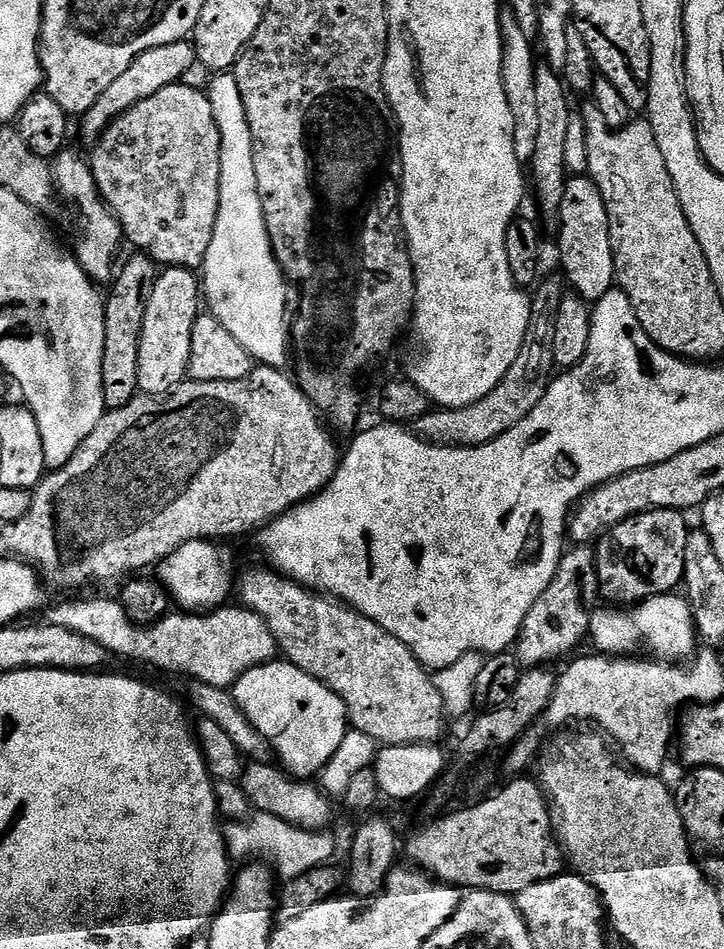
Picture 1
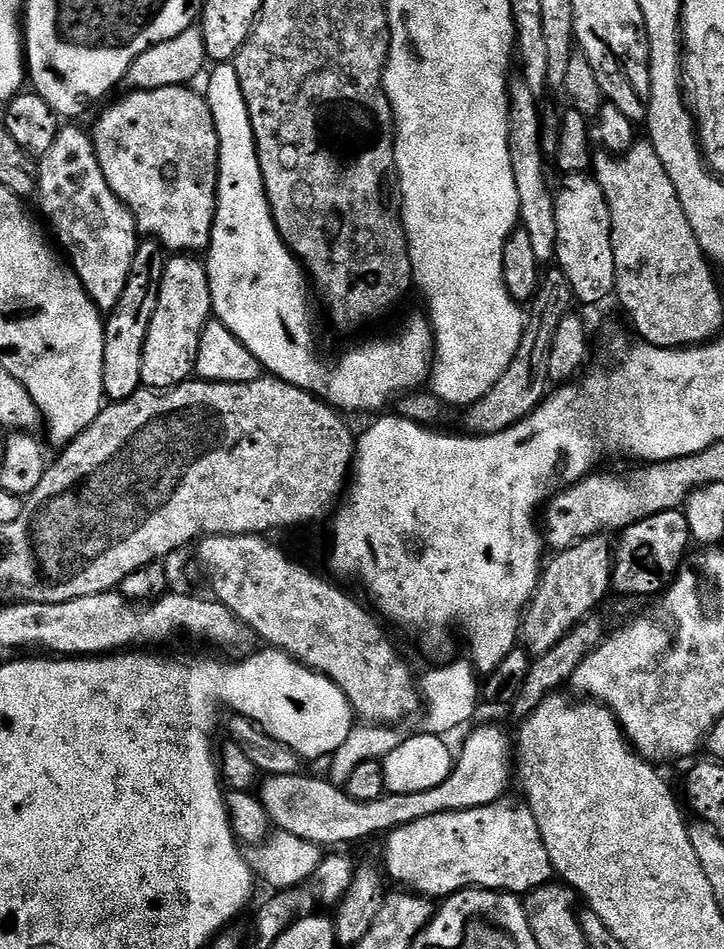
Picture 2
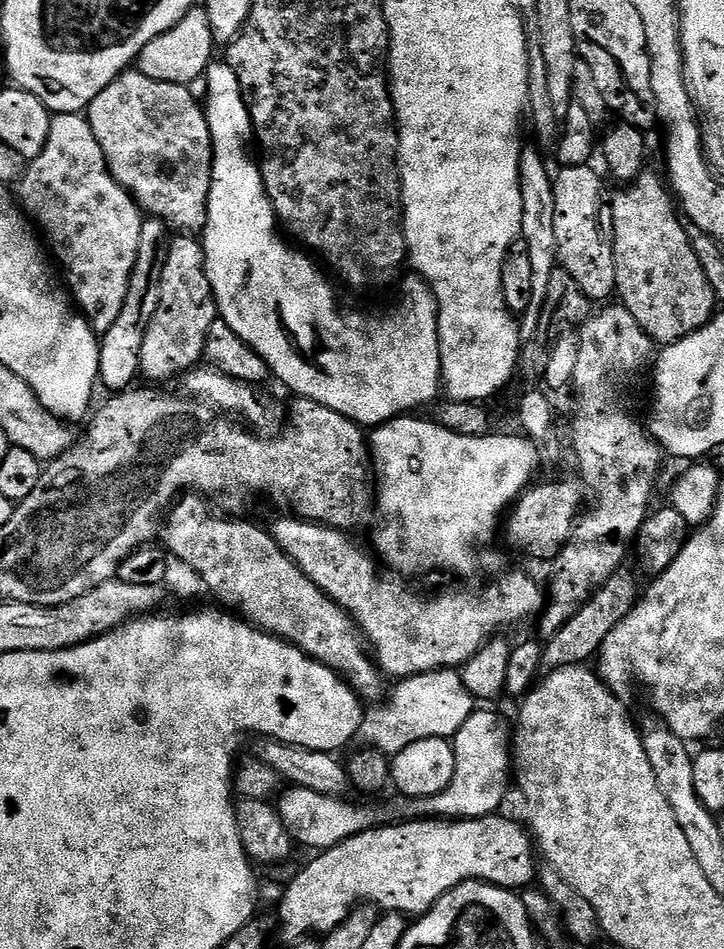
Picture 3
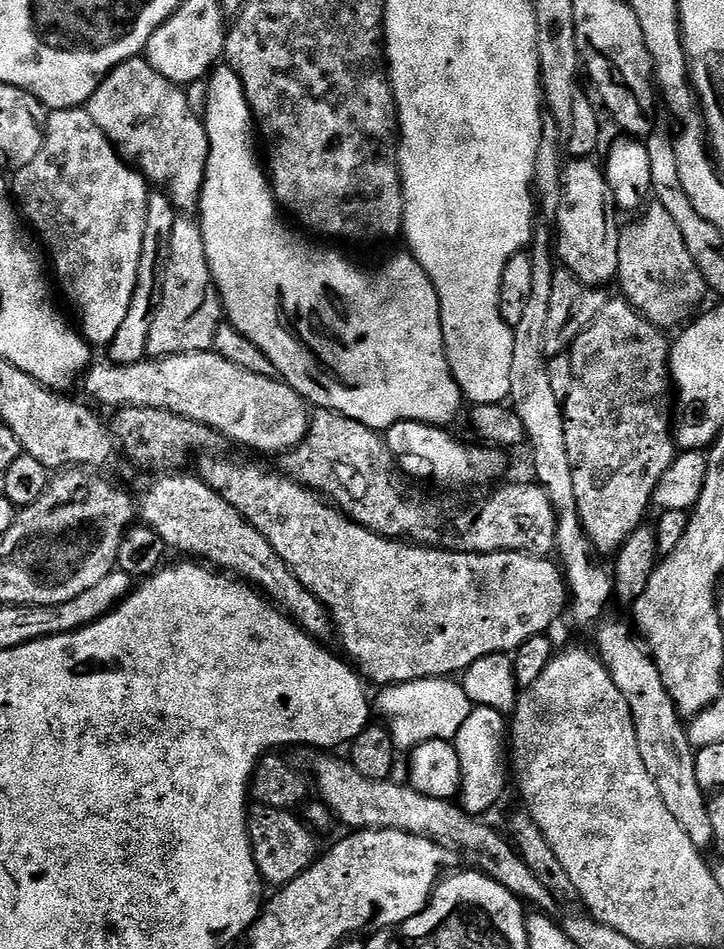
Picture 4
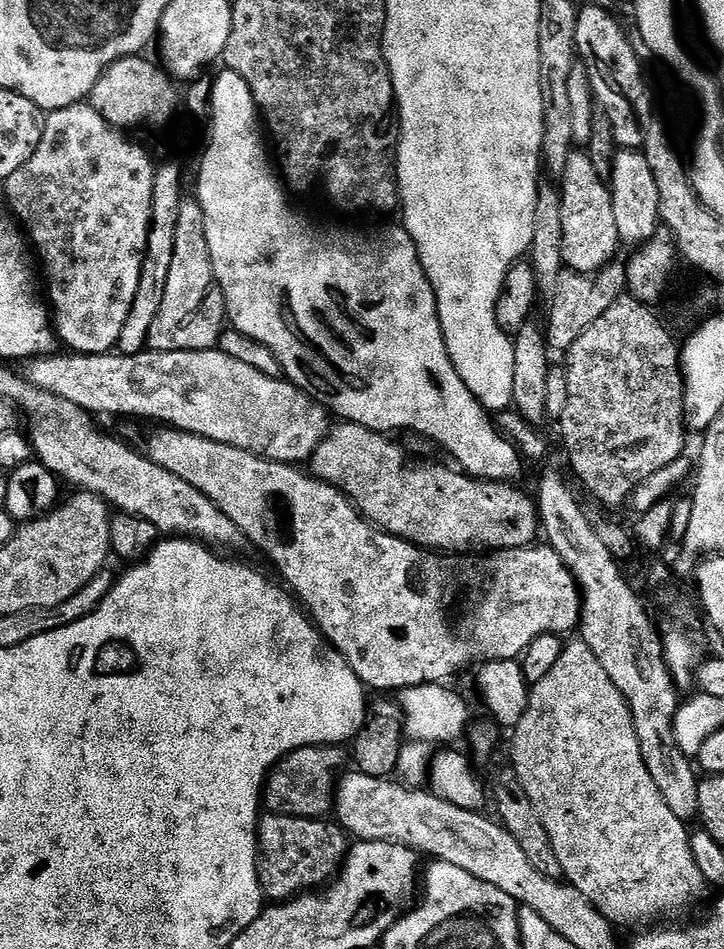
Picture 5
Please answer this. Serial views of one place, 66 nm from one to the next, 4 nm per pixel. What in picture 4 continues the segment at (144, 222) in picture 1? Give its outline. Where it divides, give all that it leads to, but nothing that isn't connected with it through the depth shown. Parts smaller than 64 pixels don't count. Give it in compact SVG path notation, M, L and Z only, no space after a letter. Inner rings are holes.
M133 58L122 62L105 76L98 86L98 90L94 90L94 94L89 98L86 111L94 118L94 122L98 122L98 130L102 130L102 134L106 134L106 138L110 138L110 142L116 148L116 151L124 157L125 161L143 172L144 178L148 181L149 185L167 192L168 197L172 199L177 209L192 210L199 205L200 195L204 193L204 180L206 179L206 170L208 169L208 131L204 128L204 121L198 115L198 112L196 116L196 112L192 109L192 104L188 101L188 96L184 92L187 91L181 85L162 78L162 74L158 74L158 70L154 70L154 66L150 66L147 59Z

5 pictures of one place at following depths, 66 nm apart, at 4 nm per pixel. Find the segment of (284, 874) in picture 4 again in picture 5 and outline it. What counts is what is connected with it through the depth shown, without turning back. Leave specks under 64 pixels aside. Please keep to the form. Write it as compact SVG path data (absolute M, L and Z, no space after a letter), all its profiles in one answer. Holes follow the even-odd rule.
M265 811L260 817L256 829L256 869L260 879L260 888L265 897L272 902L283 902L309 890L319 889L327 885L340 871L344 857L348 854L350 837L339 823L327 824L327 819L307 820L306 818L290 818L286 814L274 814Z

